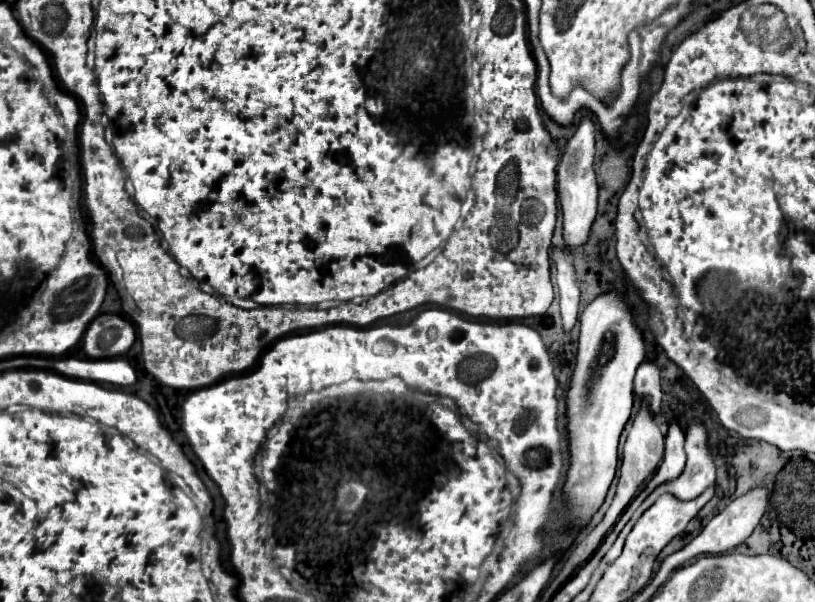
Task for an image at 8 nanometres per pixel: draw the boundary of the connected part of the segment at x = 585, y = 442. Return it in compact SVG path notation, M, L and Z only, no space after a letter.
M616 292L602 294L590 302L582 312L580 322L580 346L566 402L572 464L564 496L570 504L570 516L578 522L586 522L602 506L616 472L616 448L632 414L632 380L636 368L644 360L644 338L634 322L632 310Z

